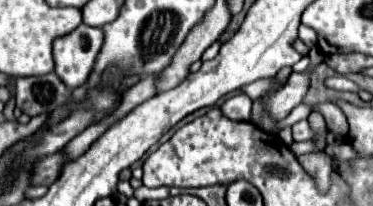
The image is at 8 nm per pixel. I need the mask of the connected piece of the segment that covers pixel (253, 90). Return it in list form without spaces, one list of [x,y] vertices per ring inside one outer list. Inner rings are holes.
[[[262,79],[262,81],[250,83],[250,85],[242,87],[242,89],[244,89],[244,93],[246,93],[250,99],[258,99],[258,97],[264,97],[266,93],[270,93],[272,89],[276,89],[278,85],[280,85],[280,83],[278,83],[276,79]]]

